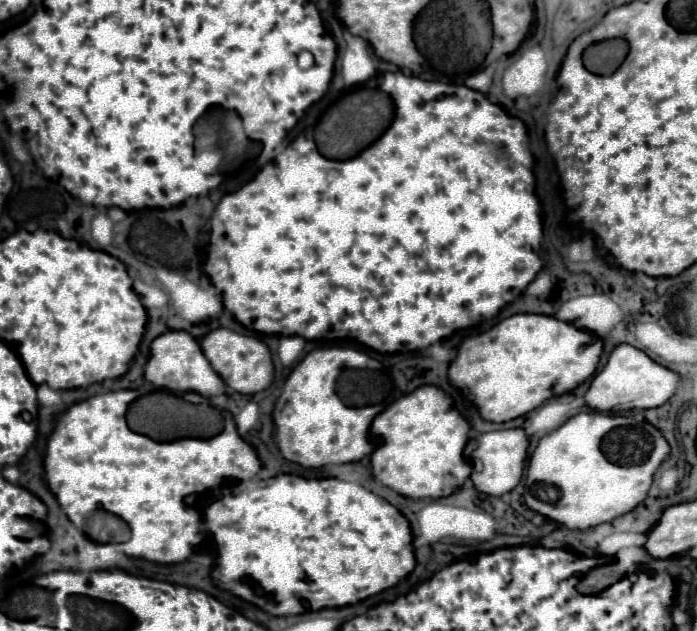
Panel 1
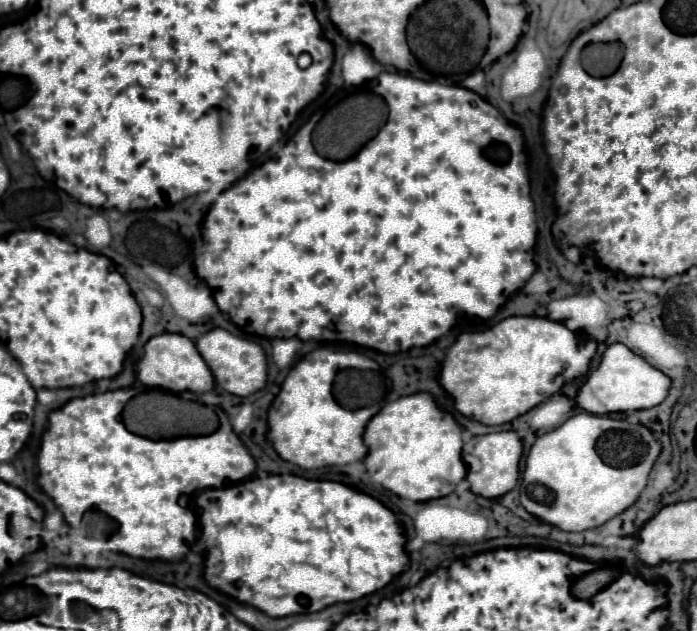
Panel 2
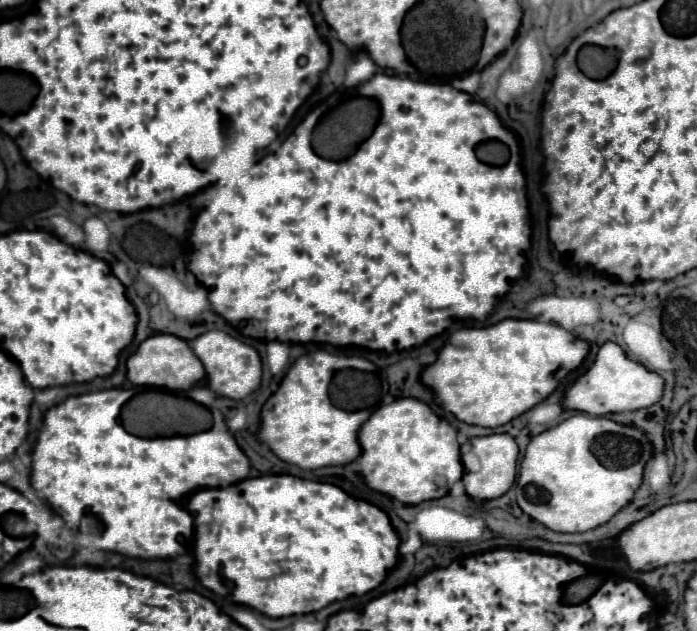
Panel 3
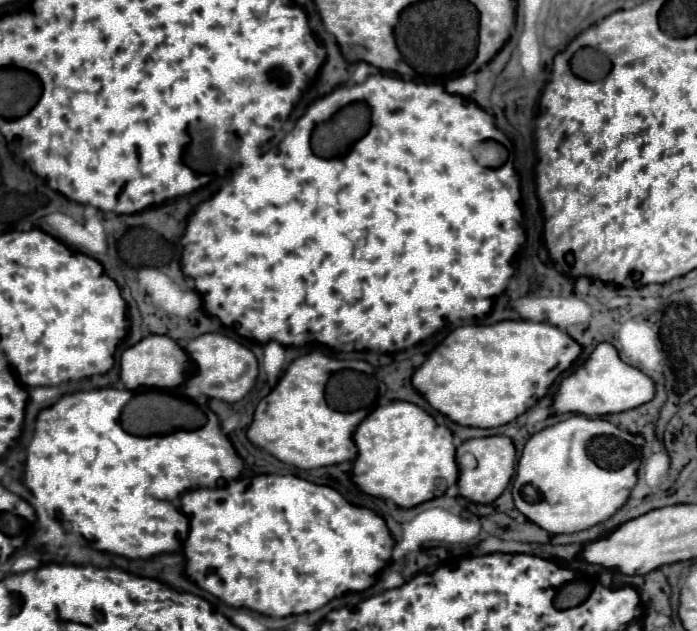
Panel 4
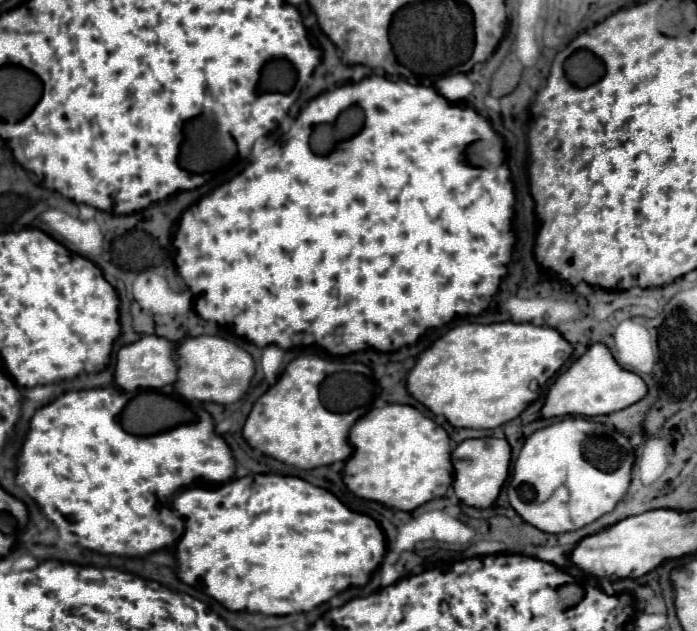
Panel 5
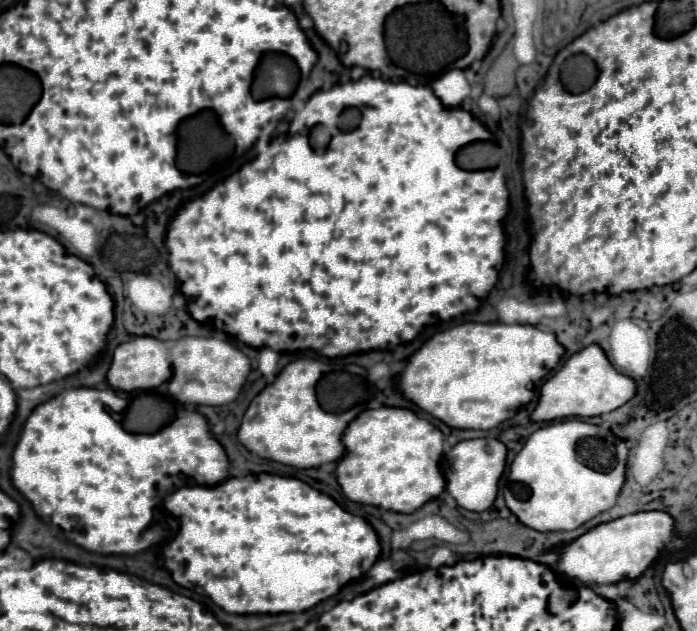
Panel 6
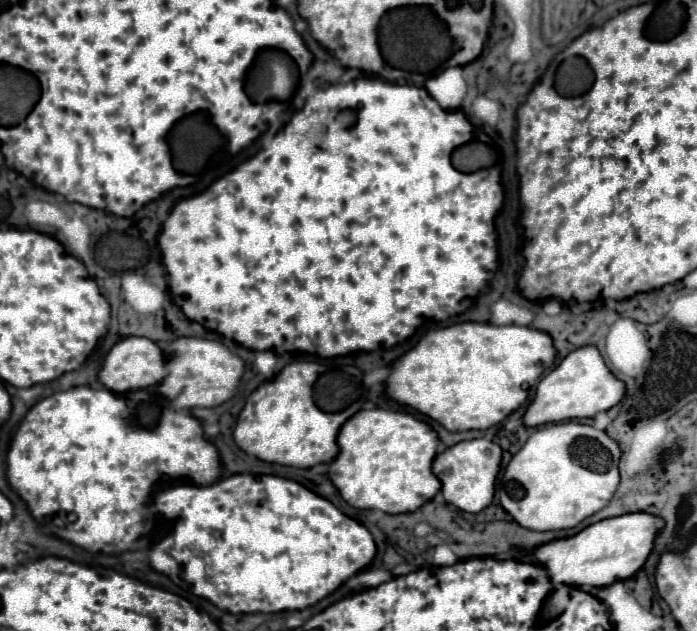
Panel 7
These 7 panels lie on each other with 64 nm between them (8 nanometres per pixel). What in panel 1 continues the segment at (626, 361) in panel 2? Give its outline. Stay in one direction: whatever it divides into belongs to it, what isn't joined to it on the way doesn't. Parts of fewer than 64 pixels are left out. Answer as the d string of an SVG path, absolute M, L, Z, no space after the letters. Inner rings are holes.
M620 344L610 354L602 372L592 378L592 384L586 392L586 404L592 410L600 412L620 412L620 410L646 410L658 408L672 398L680 382L680 374L654 362L644 350L638 350L630 344Z

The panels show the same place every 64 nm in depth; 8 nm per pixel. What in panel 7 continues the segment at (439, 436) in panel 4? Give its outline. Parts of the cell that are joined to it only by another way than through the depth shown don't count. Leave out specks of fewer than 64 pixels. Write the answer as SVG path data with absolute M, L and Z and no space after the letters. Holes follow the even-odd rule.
M384 408L360 410L340 430L338 444L340 456L330 464L328 478L354 508L382 510L388 514L414 512L442 488L432 472L440 438L430 424L408 412Z

